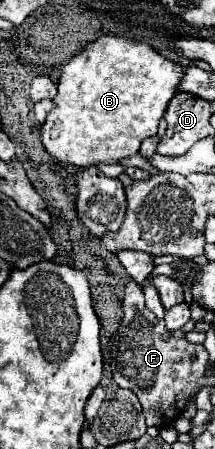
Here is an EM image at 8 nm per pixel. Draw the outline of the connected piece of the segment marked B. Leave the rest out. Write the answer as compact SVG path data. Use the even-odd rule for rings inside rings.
M103 35L91 43L85 51L75 55L61 69L59 93L53 99L55 107L41 125L41 143L49 155L57 161L73 167L97 167L99 163L115 165L127 157L137 155L143 139L157 135L159 119L163 117L171 97L177 93L177 81L181 81L179 65L161 57L145 43Z

